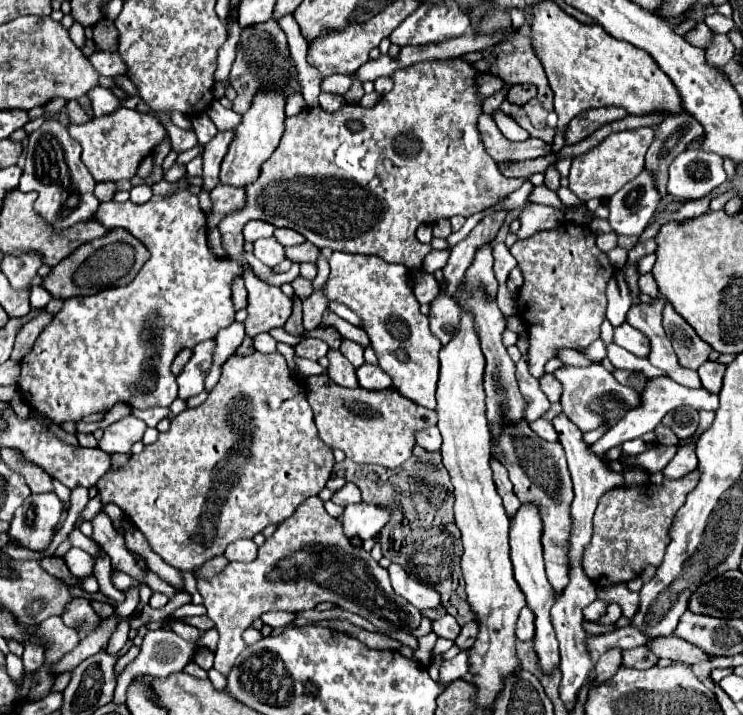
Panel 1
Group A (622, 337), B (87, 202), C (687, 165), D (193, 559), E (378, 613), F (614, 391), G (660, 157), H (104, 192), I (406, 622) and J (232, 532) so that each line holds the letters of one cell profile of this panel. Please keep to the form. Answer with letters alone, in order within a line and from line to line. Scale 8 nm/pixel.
A
B
C
D J
E I
F
G
H

